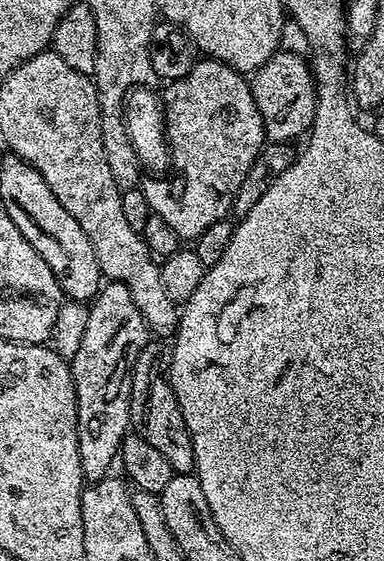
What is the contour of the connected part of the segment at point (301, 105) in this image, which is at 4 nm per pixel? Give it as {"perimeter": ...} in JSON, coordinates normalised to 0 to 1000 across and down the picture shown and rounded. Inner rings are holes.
{"perimeter":[[[729,87],[677,125],[651,134],[648,144],[695,253],[758,257],[766,246],[786,248],[807,234],[826,180],[826,141],[810,134],[810,118],[784,98]]]}

